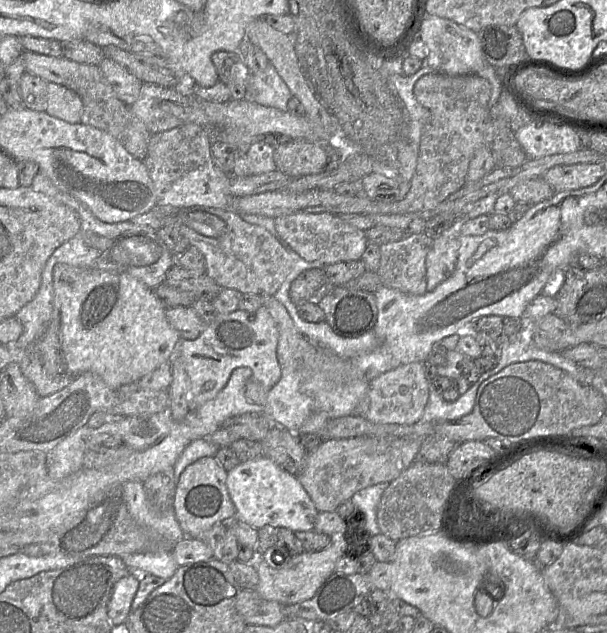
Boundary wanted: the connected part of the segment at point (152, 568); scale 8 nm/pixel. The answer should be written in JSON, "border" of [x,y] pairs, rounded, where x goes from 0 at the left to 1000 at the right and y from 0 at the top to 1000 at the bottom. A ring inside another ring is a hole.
{"border":[[[282,870],[231,872],[198,882],[214,900],[234,900],[273,918],[287,908],[295,896]]]}

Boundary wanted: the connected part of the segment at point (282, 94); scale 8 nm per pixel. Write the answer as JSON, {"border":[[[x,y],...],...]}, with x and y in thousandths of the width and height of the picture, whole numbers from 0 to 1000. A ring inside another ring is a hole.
{"border":[[[445,100],[432,112],[410,112],[409,137],[402,156],[473,175],[473,163],[479,153],[474,136]]]}

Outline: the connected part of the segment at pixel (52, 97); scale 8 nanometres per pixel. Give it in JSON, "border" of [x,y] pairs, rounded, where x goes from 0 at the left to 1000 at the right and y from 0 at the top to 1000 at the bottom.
{"border":[[[81,130],[74,177],[115,196],[129,196],[137,179],[137,163],[132,152],[120,142]]]}

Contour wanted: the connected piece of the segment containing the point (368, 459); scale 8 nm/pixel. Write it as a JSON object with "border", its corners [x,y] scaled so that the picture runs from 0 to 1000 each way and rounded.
{"border":[[[593,689],[573,694],[534,694],[521,711],[506,716],[504,738],[491,758],[524,809],[550,809],[586,777],[624,763],[643,763],[657,754],[685,728],[694,701],[694,692],[624,694]]]}

